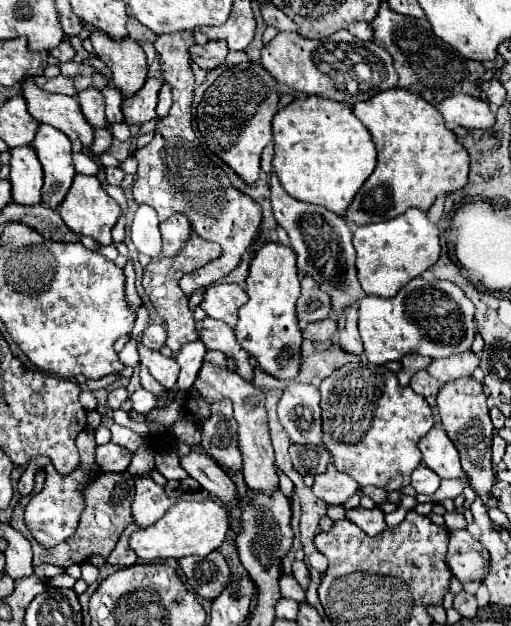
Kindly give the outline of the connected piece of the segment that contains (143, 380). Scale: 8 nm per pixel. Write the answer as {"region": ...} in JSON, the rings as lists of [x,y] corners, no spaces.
{"region":[[[140,366],[140,384],[142,384],[142,388],[146,388],[146,390],[150,390],[150,392],[154,392],[154,394],[158,394],[160,396],[160,402],[158,402],[158,408],[162,408],[162,406],[166,406],[168,404],[168,400],[164,398],[164,388],[150,376],[150,372],[148,372],[148,368],[144,368],[144,366]]]}

